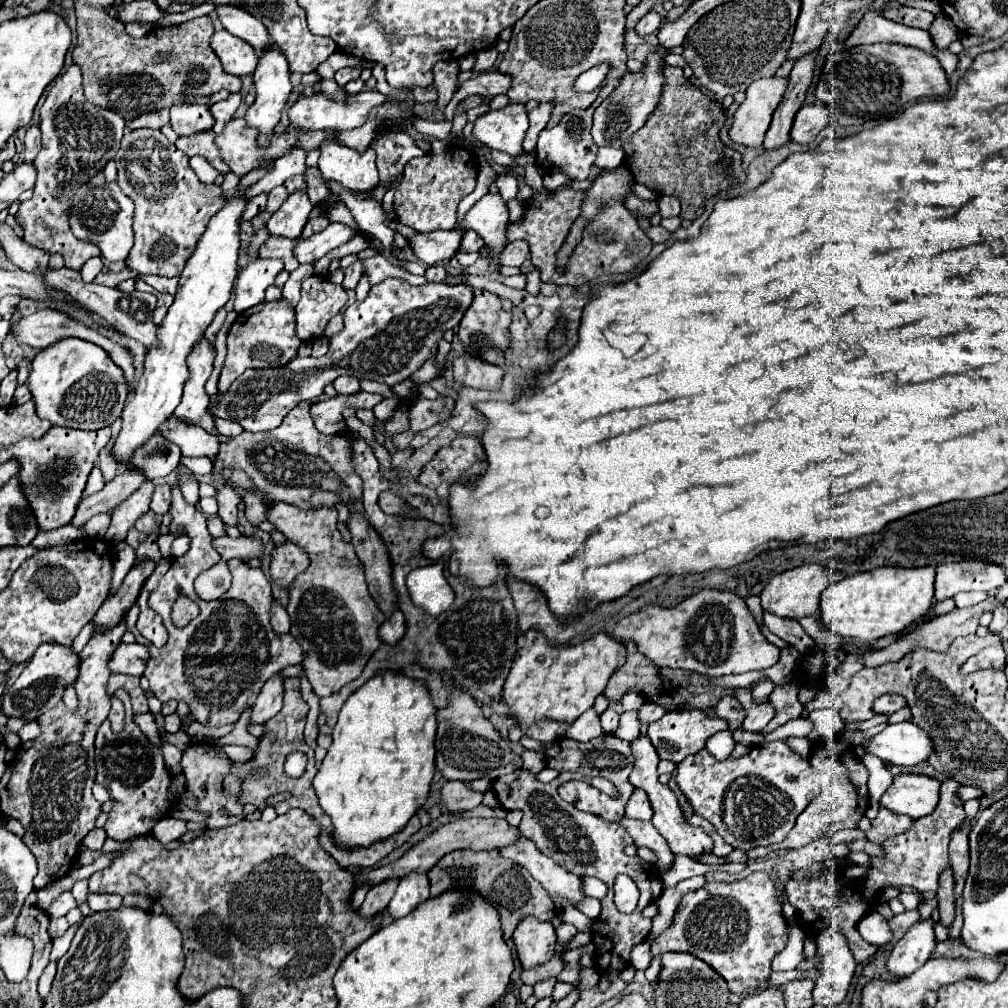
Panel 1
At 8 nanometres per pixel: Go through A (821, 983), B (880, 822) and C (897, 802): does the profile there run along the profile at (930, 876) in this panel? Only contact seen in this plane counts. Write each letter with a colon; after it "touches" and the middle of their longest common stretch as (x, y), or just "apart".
A: touches (846, 942)
B: touches (900, 833)
C: touches (934, 807)

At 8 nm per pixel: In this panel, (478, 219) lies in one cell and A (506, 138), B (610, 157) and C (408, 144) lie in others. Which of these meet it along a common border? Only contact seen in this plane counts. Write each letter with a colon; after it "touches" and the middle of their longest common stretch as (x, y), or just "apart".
A: apart
B: apart
C: apart

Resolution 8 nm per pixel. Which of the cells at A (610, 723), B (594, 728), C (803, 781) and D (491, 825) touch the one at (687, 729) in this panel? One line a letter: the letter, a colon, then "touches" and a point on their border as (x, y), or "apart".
A: apart
B: apart
C: touches (690, 754)
D: apart

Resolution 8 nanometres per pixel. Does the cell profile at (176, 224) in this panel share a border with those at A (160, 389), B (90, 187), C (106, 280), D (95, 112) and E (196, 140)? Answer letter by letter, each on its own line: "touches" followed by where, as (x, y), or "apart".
A: touches (200, 239)
B: touches (133, 215)
C: touches (132, 270)
D: touches (119, 146)
E: touches (181, 150)

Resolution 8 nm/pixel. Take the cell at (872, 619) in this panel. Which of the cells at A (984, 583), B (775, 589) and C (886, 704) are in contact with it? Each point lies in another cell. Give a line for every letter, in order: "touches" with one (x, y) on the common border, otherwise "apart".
A: touches (933, 583)
B: touches (819, 599)
C: apart

